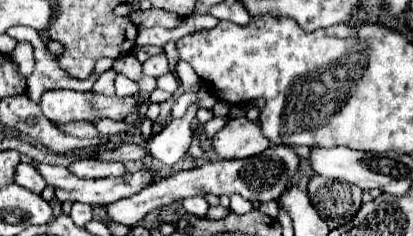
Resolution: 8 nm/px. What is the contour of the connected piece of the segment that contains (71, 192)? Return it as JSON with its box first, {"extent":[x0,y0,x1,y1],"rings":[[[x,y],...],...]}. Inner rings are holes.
{"extent":[33,162,159,206],"rings":[[[33,162],[33,166],[39,168],[39,172],[43,174],[43,178],[45,178],[47,184],[55,186],[55,198],[57,198],[59,202],[71,200],[71,202],[85,202],[85,204],[91,204],[91,206],[95,206],[95,204],[109,204],[109,202],[117,202],[117,200],[121,200],[121,198],[129,198],[129,196],[141,192],[145,186],[153,184],[153,182],[159,178],[159,174],[157,174],[155,170],[141,168],[141,170],[137,170],[137,172],[127,172],[125,176],[119,176],[119,178],[83,180],[83,178],[77,178],[75,174],[71,174],[71,172],[69,172],[67,168],[63,168],[63,166],[49,166],[49,164],[35,164],[35,162]]]}

